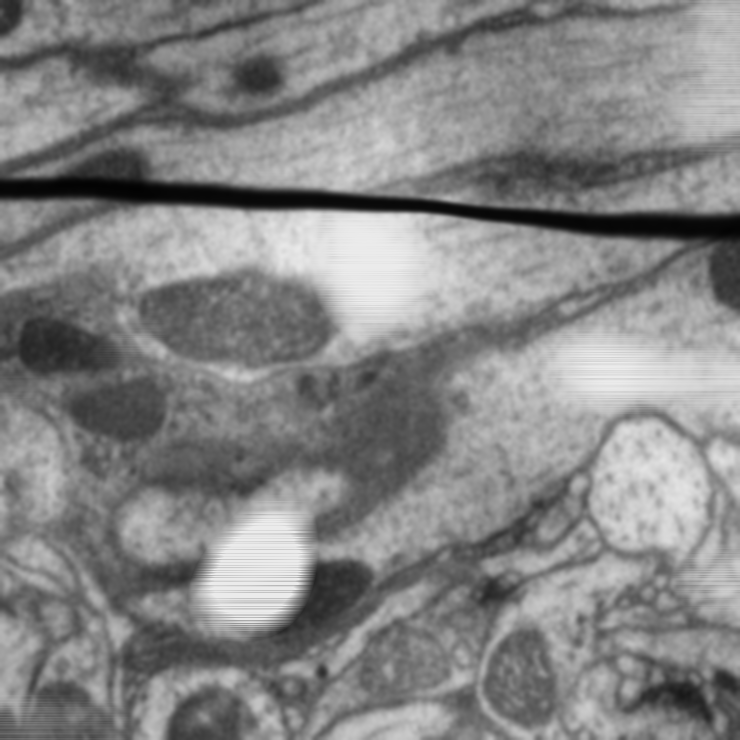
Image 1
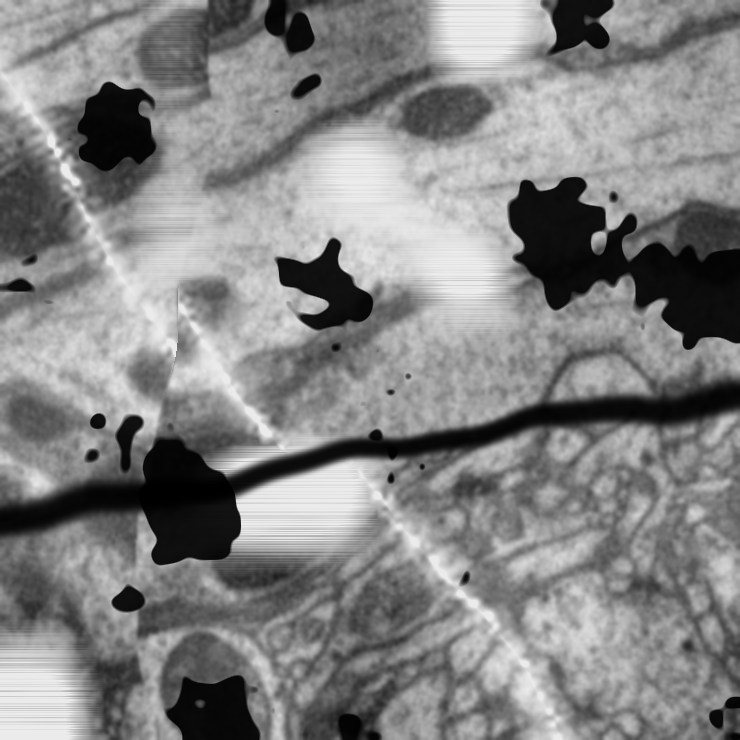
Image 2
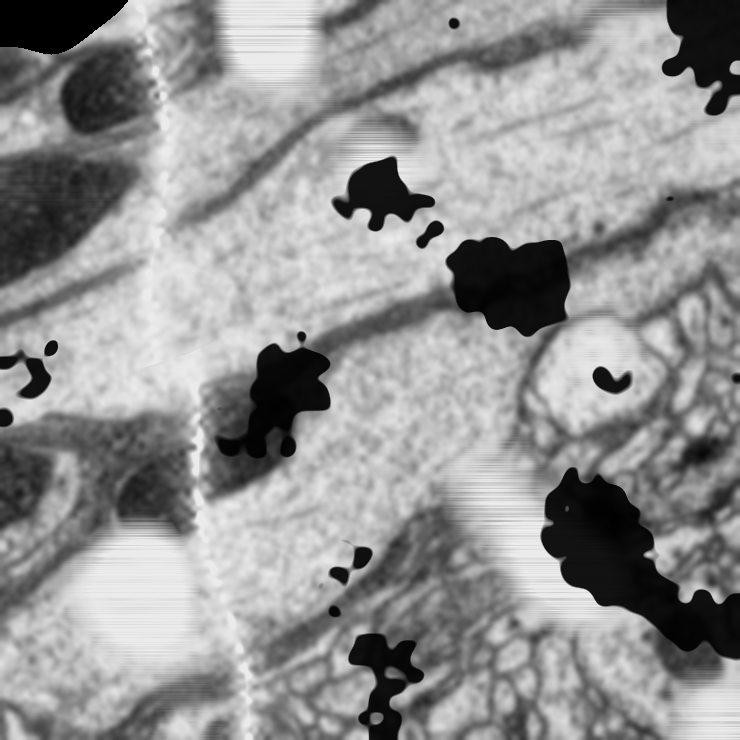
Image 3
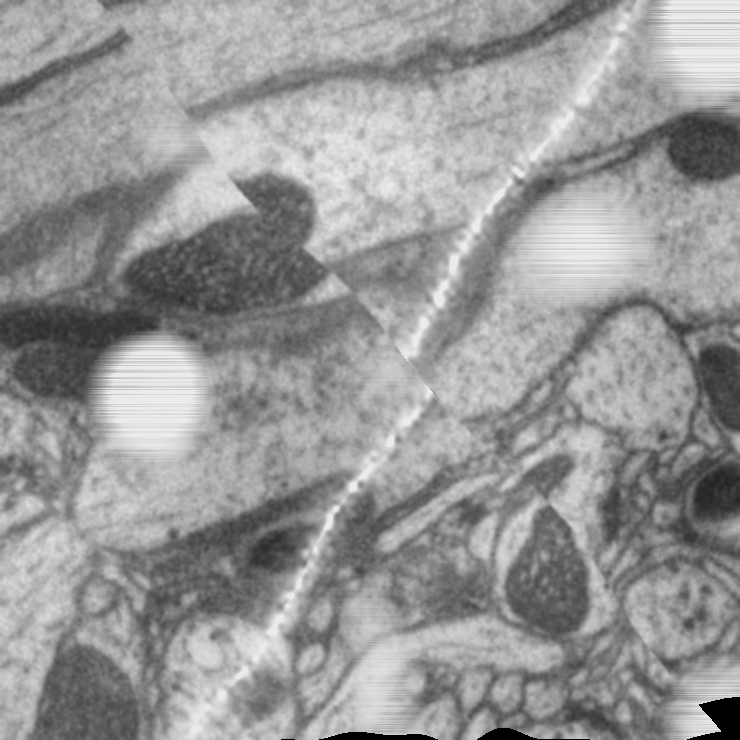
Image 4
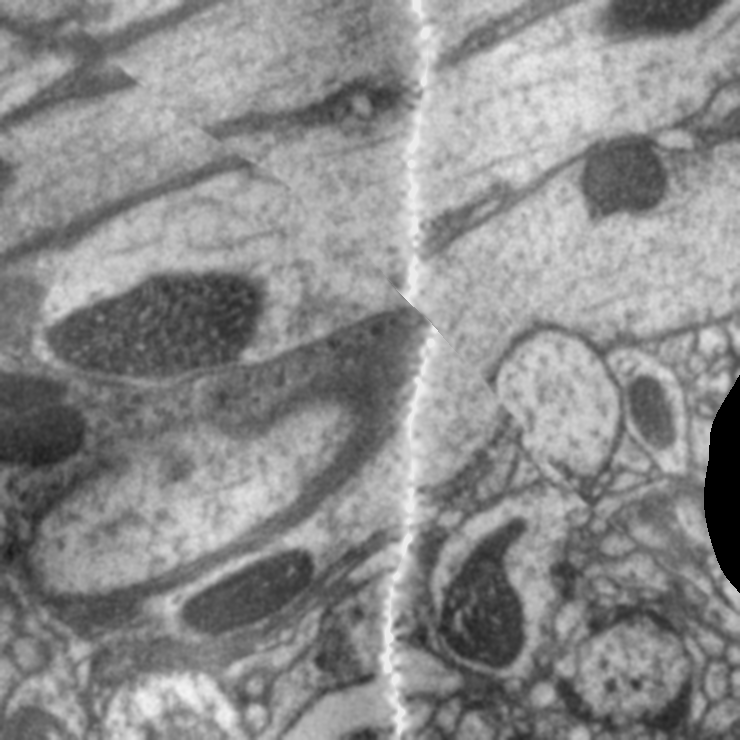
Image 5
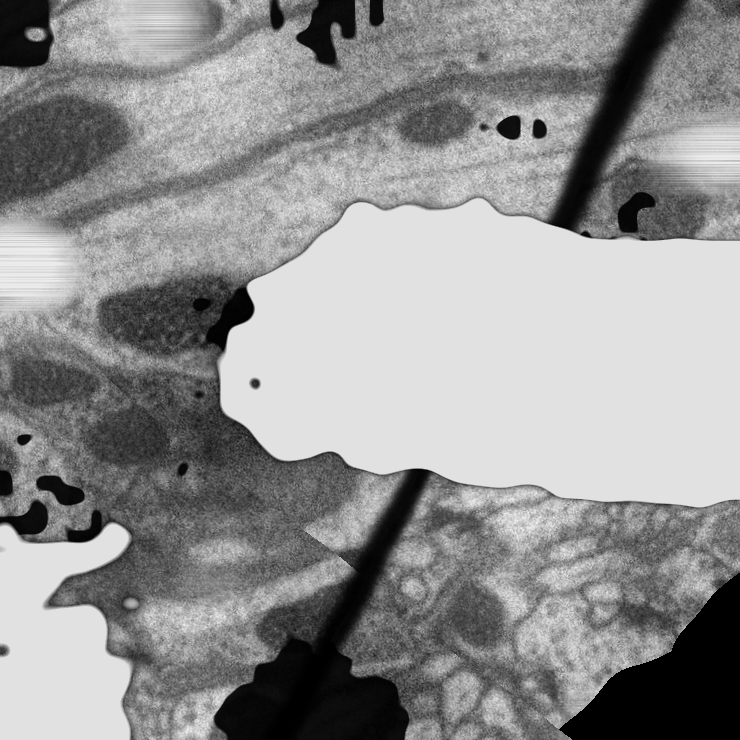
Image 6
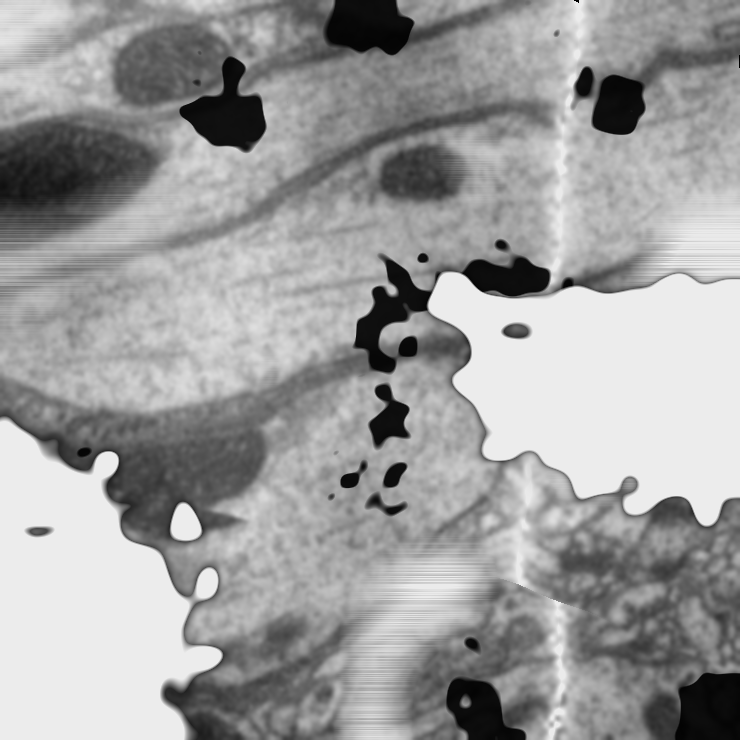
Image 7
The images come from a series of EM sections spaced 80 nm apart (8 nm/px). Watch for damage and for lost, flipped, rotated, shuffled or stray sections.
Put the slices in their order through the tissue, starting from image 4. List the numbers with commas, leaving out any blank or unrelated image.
4, 5, 1, 6, 2, 7, 3

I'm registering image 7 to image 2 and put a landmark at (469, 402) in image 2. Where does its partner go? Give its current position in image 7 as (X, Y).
(441, 450)

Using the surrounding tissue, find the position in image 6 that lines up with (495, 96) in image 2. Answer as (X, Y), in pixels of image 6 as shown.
(496, 107)

